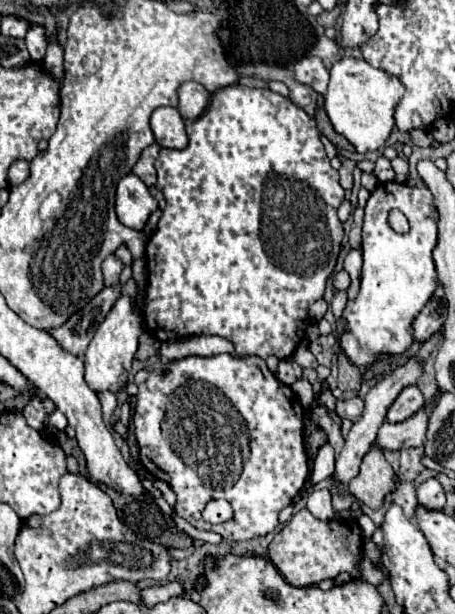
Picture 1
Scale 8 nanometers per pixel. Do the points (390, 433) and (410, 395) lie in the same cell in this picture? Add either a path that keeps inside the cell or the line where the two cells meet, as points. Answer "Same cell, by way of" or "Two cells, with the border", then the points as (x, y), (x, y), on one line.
Two cells, with the border (386, 421), (392, 423), (402, 422), (403, 420), (406, 420), (407, 418), (413, 416), (415, 412), (418, 412), (424, 405), (427, 404)

